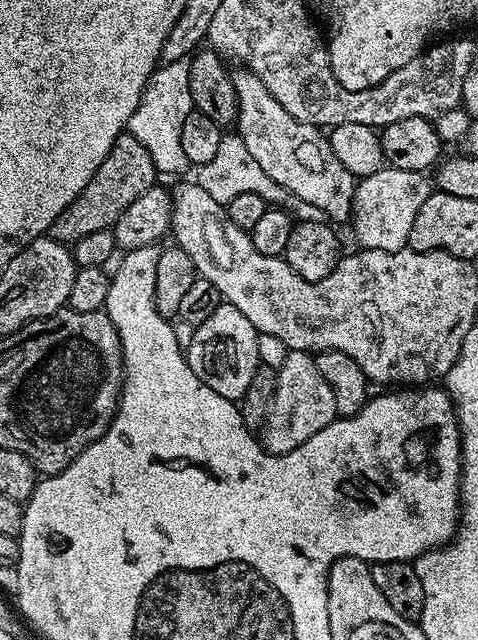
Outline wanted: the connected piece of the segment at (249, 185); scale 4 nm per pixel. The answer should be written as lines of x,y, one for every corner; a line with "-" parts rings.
233,132
226,133
220,140
218,153
211,158
210,162
200,165
197,172
199,172
199,176
197,176
199,185
203,187
203,190
206,190
207,194
210,194
211,198
220,204
227,206
236,195
255,193
263,198
268,205
283,205
294,214
294,217
299,222
328,221
326,212
321,210
319,206
311,206
310,203
297,199
290,195
283,186
279,186
273,178
268,177
261,165
259,165
259,162
248,153
239,134

